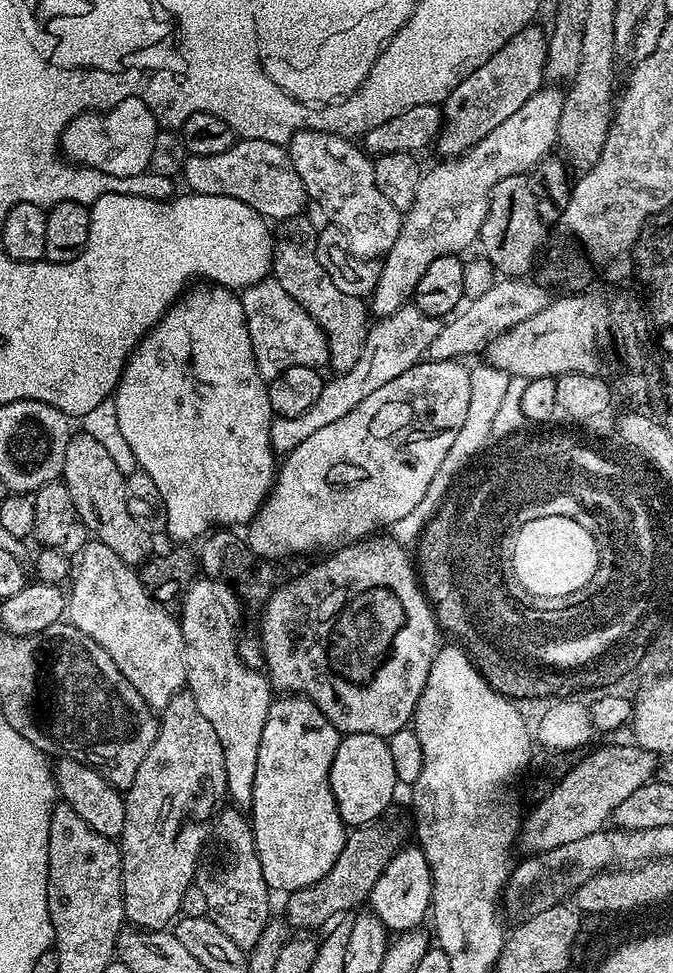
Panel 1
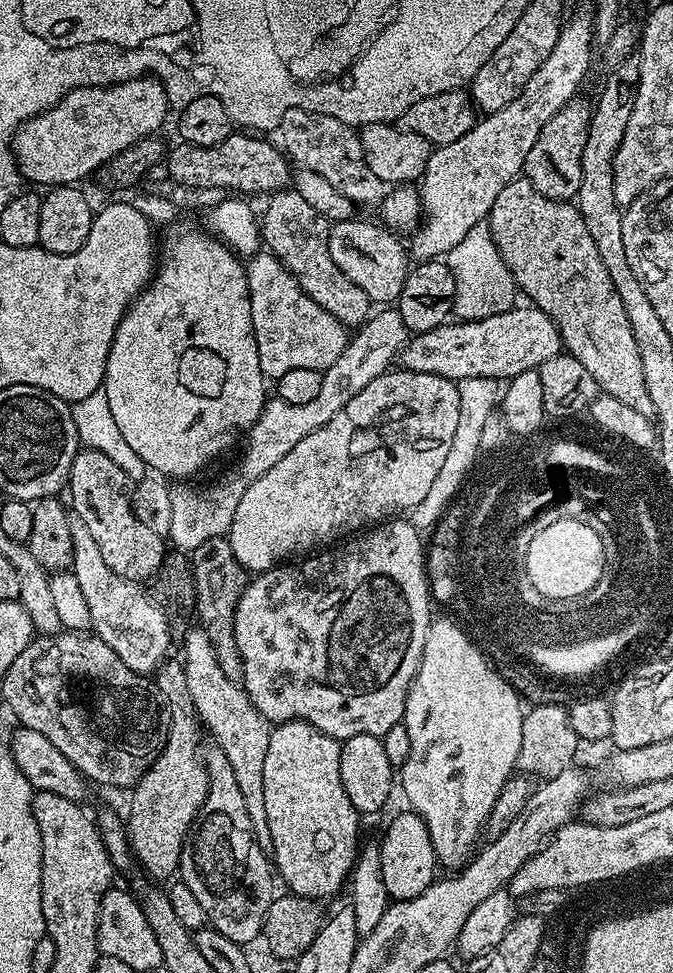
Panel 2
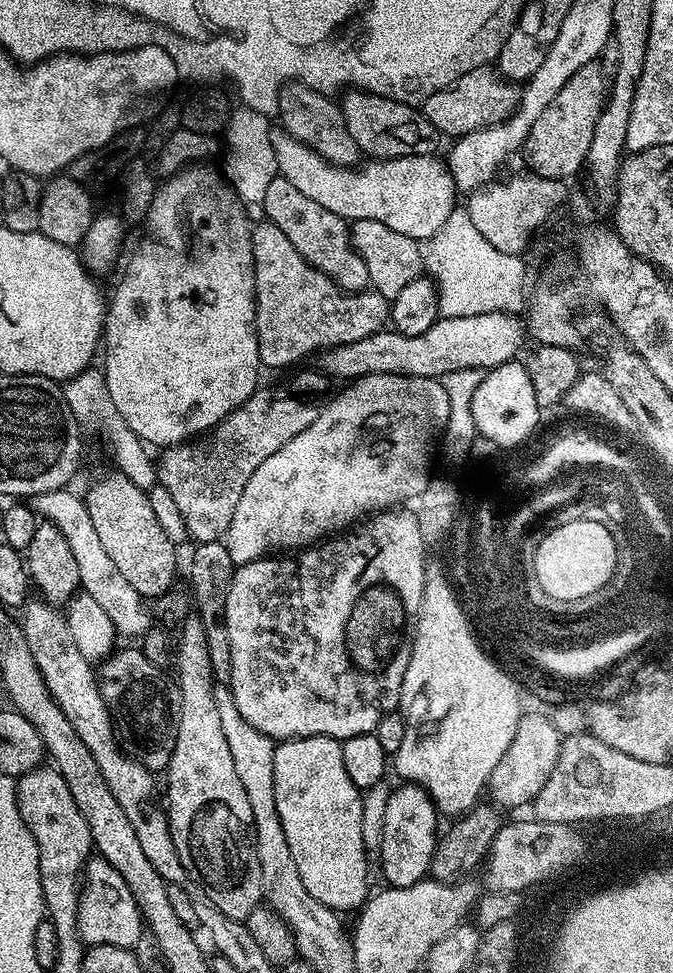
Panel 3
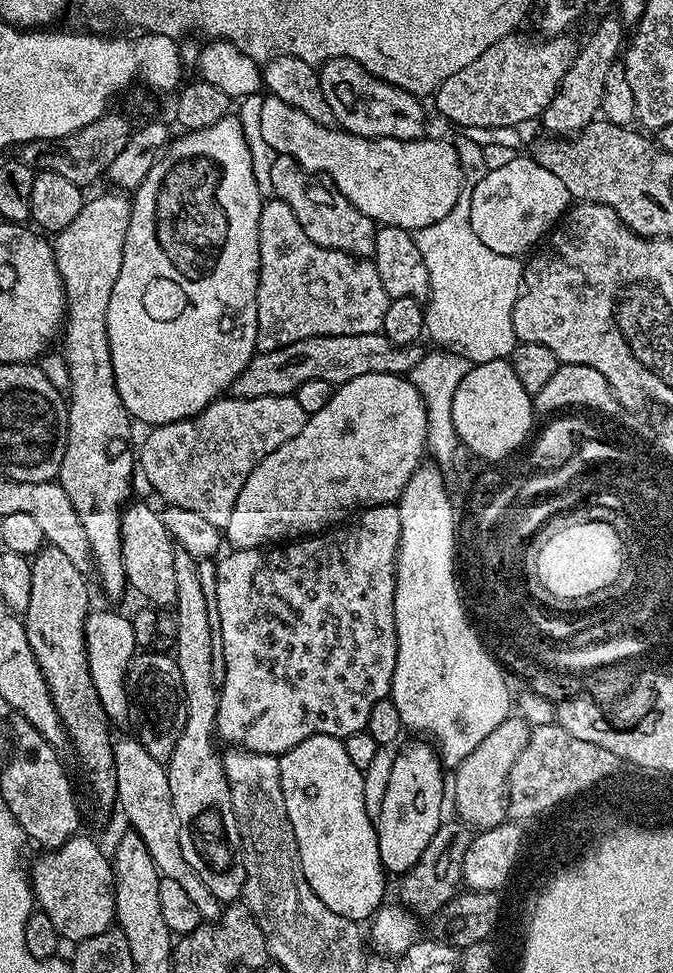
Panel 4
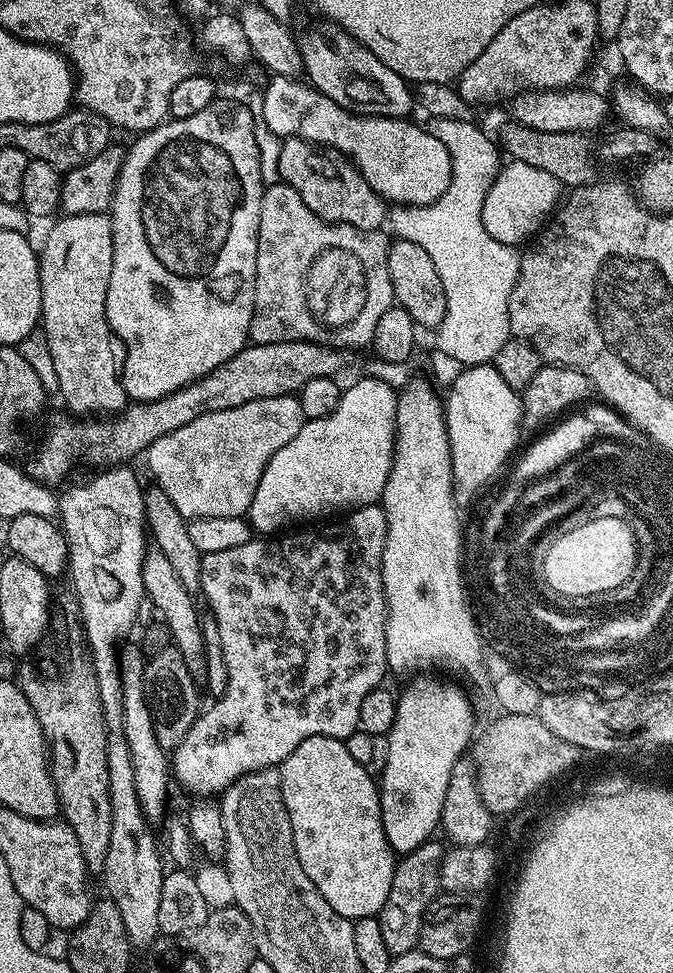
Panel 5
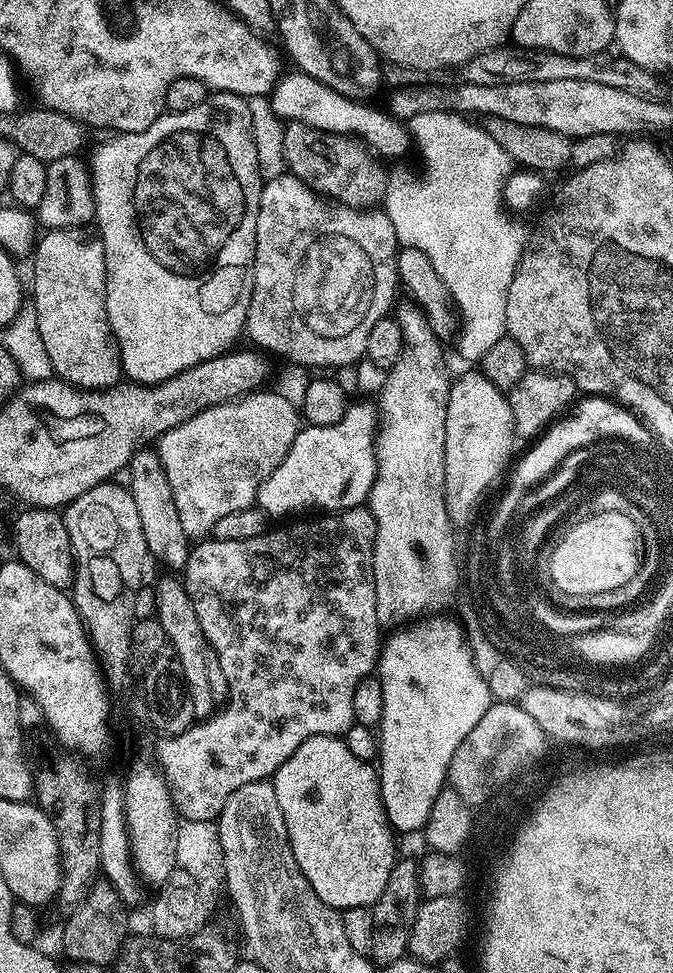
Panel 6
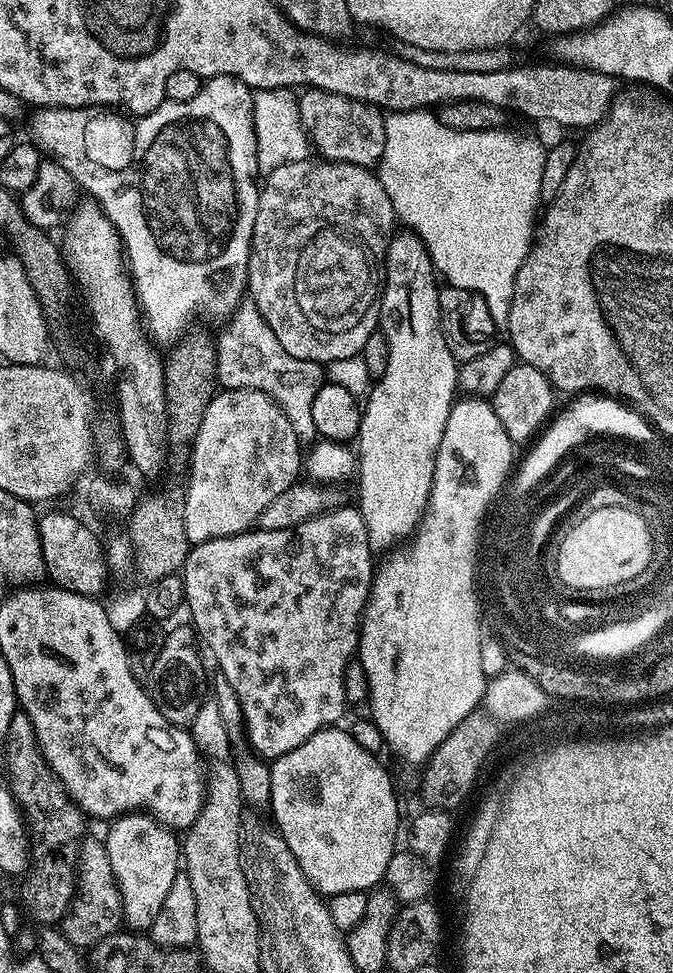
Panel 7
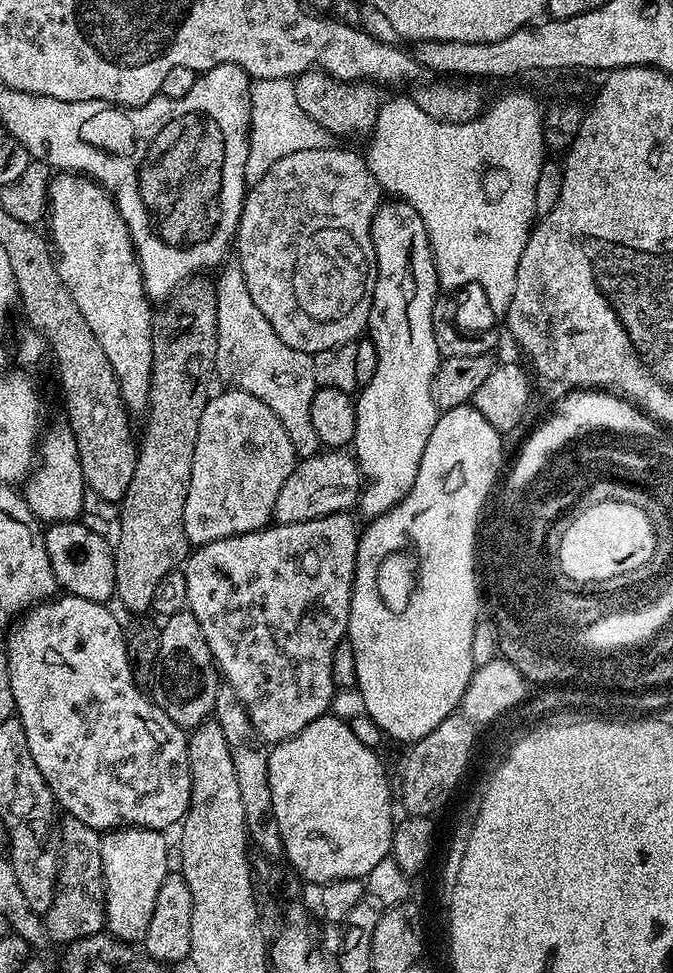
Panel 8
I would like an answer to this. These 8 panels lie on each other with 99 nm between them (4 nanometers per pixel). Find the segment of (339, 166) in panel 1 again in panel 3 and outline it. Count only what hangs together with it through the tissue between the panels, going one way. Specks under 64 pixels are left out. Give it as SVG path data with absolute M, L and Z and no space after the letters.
M289 82L280 89L278 106L278 120L281 120L283 130L298 143L314 149L331 164L356 166L361 163L362 153L358 142L350 138L350 130L346 130L346 118L339 103L331 95L307 88L305 84Z

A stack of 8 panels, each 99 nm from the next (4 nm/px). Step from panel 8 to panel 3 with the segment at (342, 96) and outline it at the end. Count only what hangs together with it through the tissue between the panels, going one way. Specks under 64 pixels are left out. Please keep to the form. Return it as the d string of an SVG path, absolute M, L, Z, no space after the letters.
M279 174L266 190L262 211L268 215L265 216L267 223L278 226L278 230L282 230L282 234L286 234L290 242L294 242L294 250L304 256L305 262L326 274L345 292L355 294L369 287L366 262L362 262L362 258L353 249L348 220L306 198L297 187Z

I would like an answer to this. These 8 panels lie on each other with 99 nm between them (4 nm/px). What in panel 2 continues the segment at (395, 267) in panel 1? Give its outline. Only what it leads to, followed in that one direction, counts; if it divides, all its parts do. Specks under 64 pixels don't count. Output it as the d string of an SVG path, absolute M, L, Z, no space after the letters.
M576 12L567 17L564 27L558 34L558 42L554 42L554 50L550 50L550 58L534 70L534 78L522 86L522 94L510 102L510 106L502 106L502 110L489 112L483 118L477 119L476 125L458 142L441 144L432 153L432 157L426 162L426 170L418 184L420 202L423 208L422 223L411 233L412 244L410 240L410 256L413 261L434 260L447 257L448 252L474 226L484 224L488 219L490 210L494 206L494 198L502 194L502 186L506 186L511 180L517 179L523 173L524 163L527 154L533 149L534 142L538 139L538 134L550 118L558 110L562 110L567 103L577 99L580 83L588 76L588 71L592 68L592 44L594 45L593 33L593 13Z

